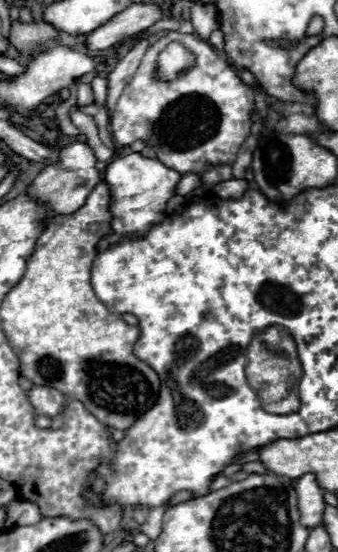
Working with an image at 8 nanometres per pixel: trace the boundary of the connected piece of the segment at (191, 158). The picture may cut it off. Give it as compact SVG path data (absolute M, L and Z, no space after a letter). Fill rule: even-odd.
M168 32L164 38L160 38L146 50L134 78L128 82L128 86L122 90L122 94L116 102L110 128L112 128L114 140L120 146L128 146L134 140L142 140L144 144L158 148L156 158L162 164L166 164L168 168L174 168L180 174L188 174L188 172L202 174L208 168L214 168L220 164L232 164L236 160L240 146L244 144L244 140L250 134L252 110L254 110L254 88L242 84L242 80L238 78L238 74L234 72L234 66L230 64L230 60L226 56L220 56L206 40L200 40L196 34ZM170 42L180 42L182 46L186 46L196 56L196 64L192 66L190 72L182 72L172 80L162 80L156 72L158 54Z

